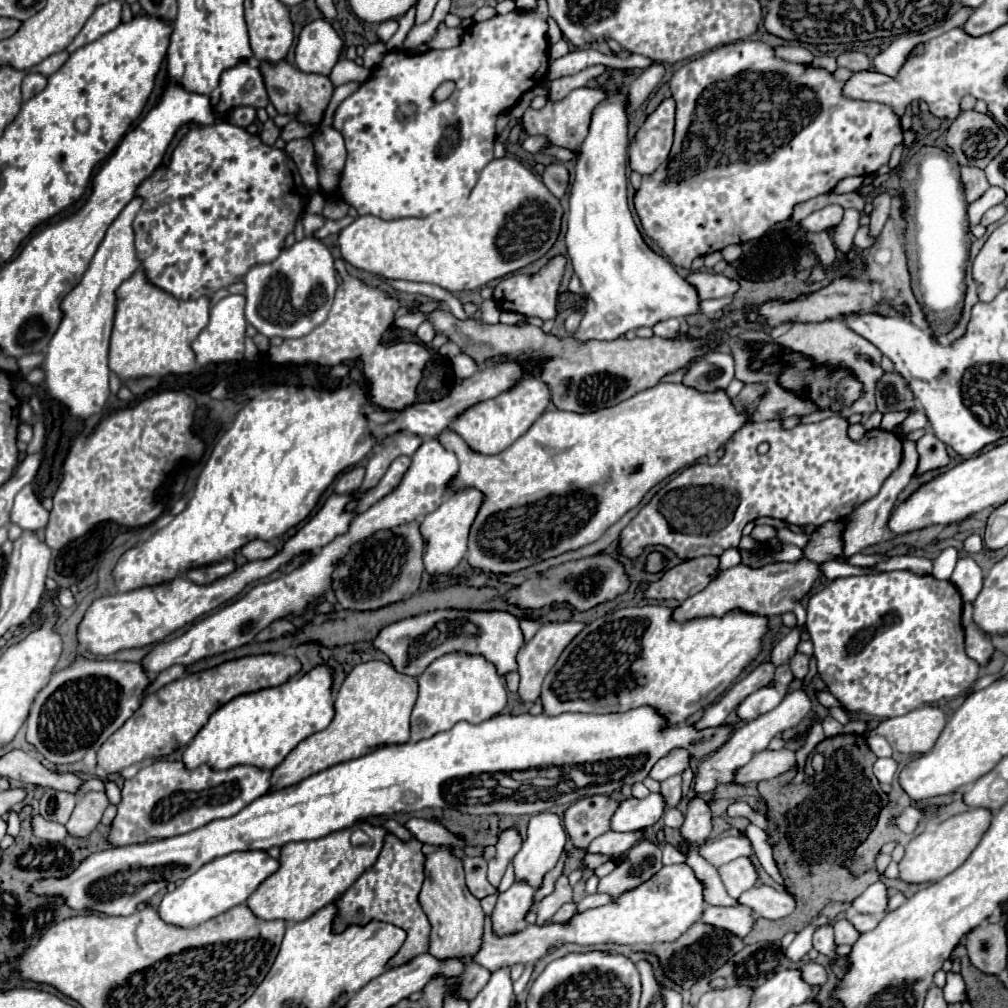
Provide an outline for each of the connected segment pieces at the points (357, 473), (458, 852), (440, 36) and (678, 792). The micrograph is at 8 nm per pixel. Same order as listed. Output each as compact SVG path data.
M360 465L358 467L352 467L352 469L344 471L336 479L334 493L338 493L338 495L350 495L350 493L354 493L360 487L362 479L364 479L364 467L360 467Z
M452 849L452 855L456 855L458 859L462 859L464 863L464 873L466 873L466 883L472 895L476 895L478 899L496 893L498 889L494 889L488 879L486 879L486 869L488 869L488 861L484 857L468 857L464 855L462 849Z
M441 23L436 35L426 43L430 49L444 49L444 47L456 47L460 44L464 30L460 27L448 28Z
M674 775L660 783L660 795L664 799L664 809L672 809L682 799L682 777Z

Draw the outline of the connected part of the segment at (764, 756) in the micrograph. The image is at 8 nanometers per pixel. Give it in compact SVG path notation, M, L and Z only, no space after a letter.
M764 749L760 753L754 753L744 767L736 769L732 783L736 785L758 783L764 779L772 779L792 767L796 767L796 753L792 749L780 749L780 751Z

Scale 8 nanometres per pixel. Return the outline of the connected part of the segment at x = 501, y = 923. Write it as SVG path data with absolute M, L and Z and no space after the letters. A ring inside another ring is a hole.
M514 883L508 891L498 895L498 903L490 915L494 935L510 935L522 931L526 915L534 905L534 889L528 883Z

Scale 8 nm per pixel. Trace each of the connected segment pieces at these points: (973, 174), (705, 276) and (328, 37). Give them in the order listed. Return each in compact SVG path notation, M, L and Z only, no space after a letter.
M962 167L960 175L962 175L962 185L964 185L968 203L974 203L976 199L980 199L990 187L984 171L978 167Z
M708 271L690 273L688 281L698 289L700 299L714 299L714 297L734 295L740 287L740 283L736 279L730 279L730 277L718 275L718 273L708 273Z
M316 19L306 25L298 37L296 45L296 65L304 73L330 75L332 67L340 59L342 39L332 29L330 21Z

